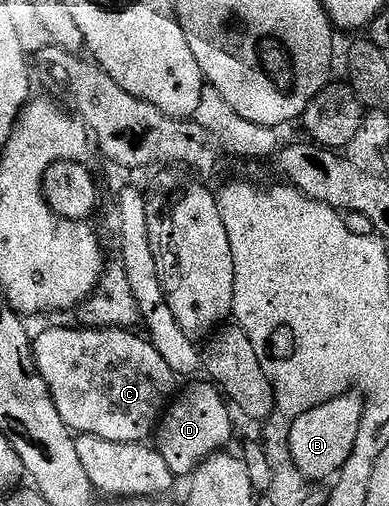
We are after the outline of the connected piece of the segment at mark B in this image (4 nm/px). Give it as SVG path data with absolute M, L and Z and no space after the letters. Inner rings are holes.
M347 393L320 405L316 409L312 409L311 412L304 413L291 422L290 452L292 453L292 461L296 465L296 469L300 469L300 473L305 479L311 481L326 481L322 479L327 479L327 481L330 481L337 476L356 445L356 433L360 433L360 421L365 408L366 404L362 402L361 395Z

